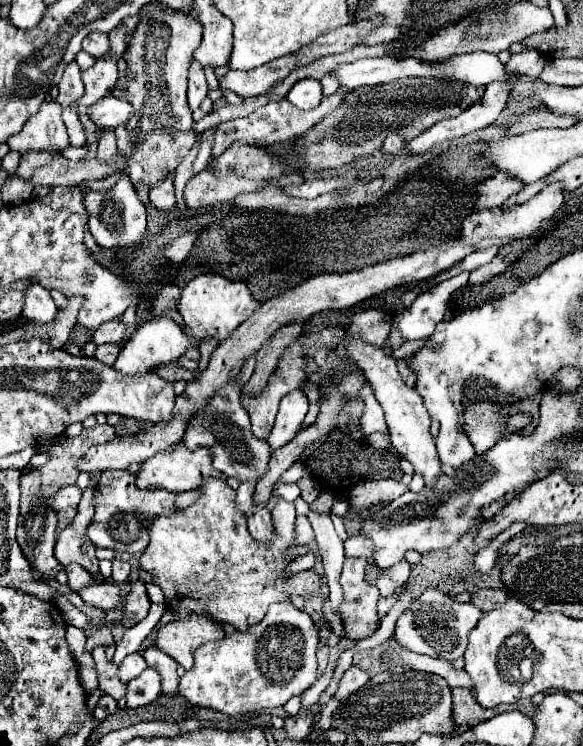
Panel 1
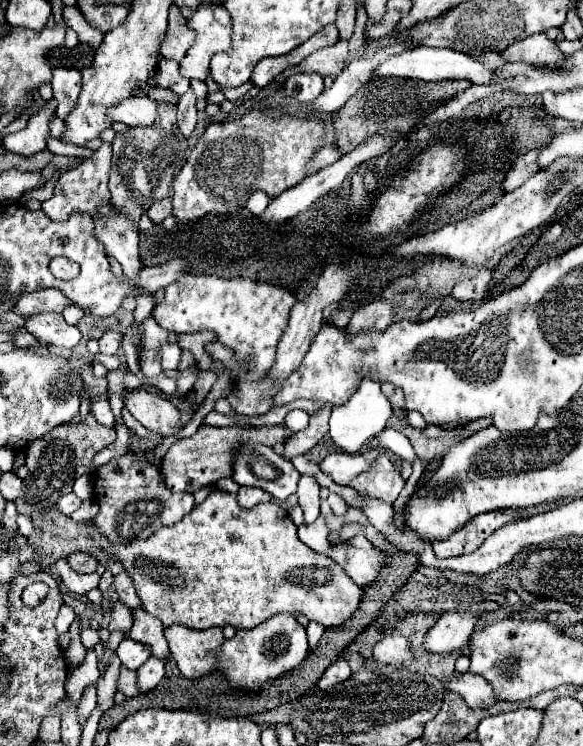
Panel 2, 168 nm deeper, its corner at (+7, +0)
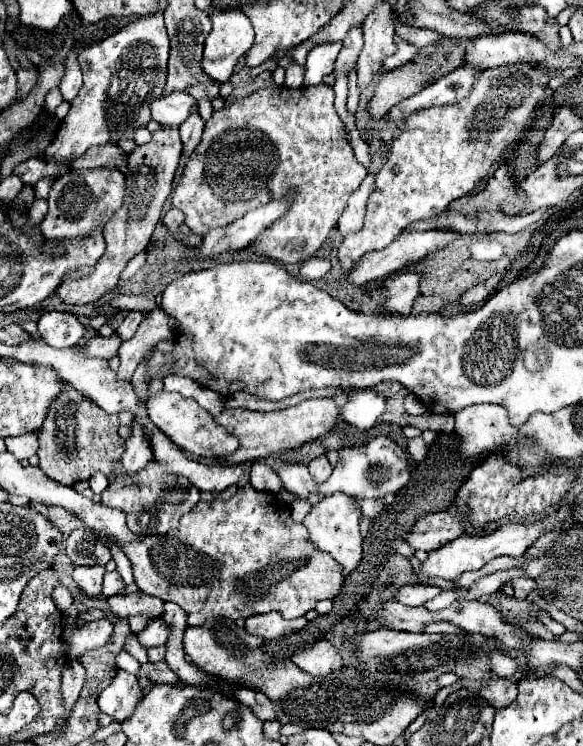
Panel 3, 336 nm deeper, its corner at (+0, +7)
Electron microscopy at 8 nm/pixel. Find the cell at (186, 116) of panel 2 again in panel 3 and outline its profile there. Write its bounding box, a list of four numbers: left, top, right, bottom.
[180,114,204,162]

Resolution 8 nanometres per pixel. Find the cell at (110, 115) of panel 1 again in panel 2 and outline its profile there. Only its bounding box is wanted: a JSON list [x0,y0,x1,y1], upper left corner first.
[107,97,157,125]

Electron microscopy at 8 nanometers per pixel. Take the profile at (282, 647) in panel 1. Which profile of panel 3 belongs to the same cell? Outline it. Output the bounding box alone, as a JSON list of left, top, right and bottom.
[246,612,308,640]

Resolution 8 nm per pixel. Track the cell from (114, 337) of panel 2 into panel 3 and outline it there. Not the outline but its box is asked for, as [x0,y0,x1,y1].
[116,312,144,340]

